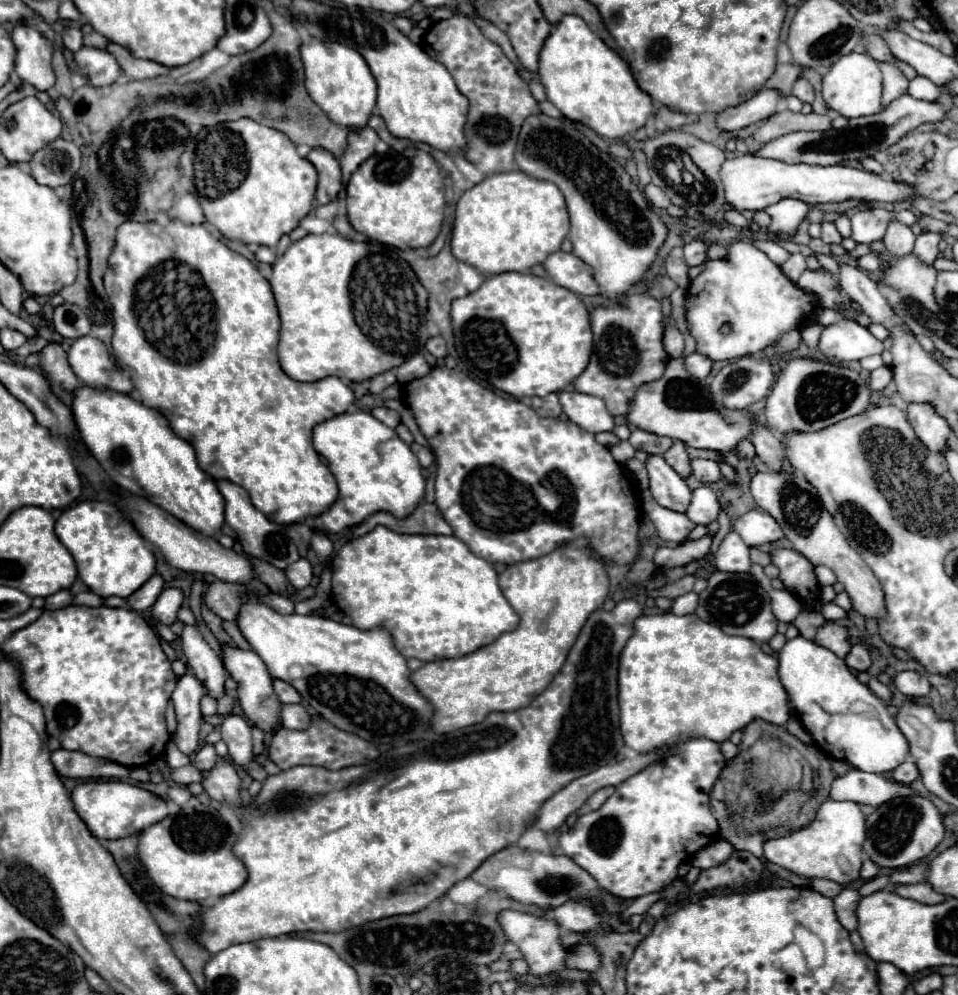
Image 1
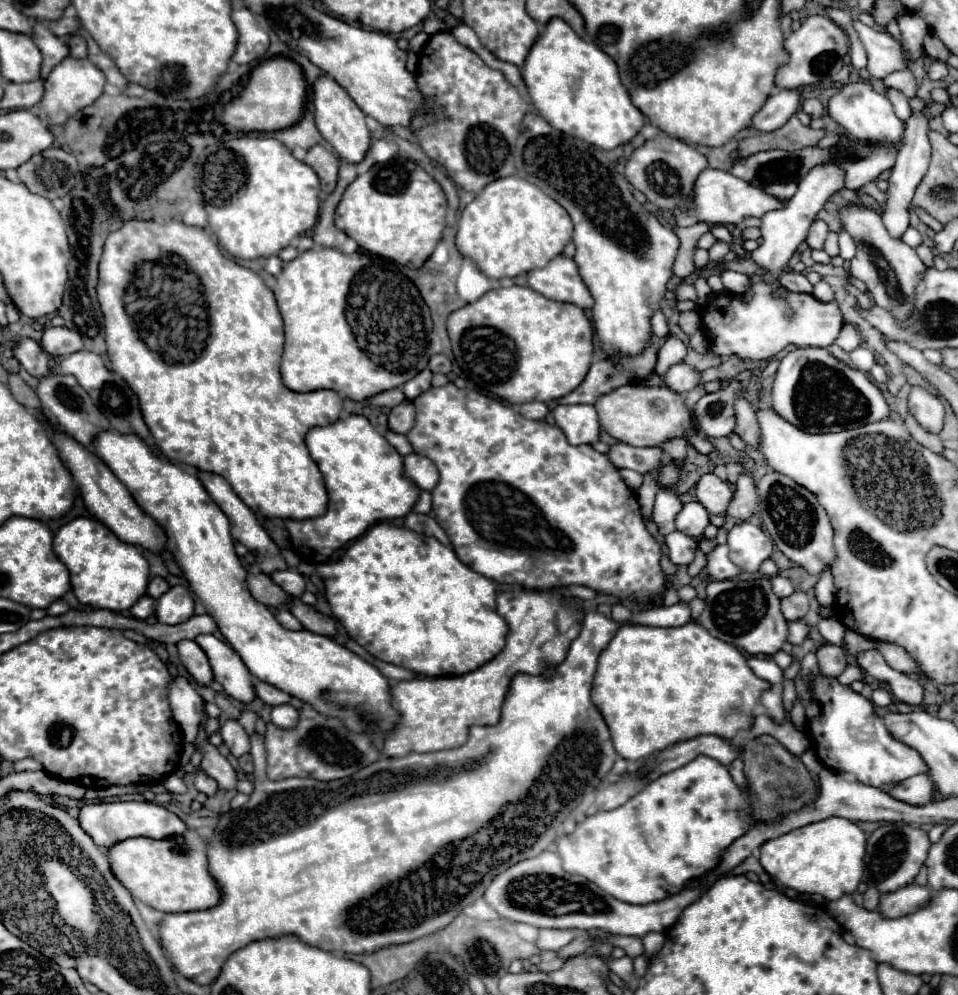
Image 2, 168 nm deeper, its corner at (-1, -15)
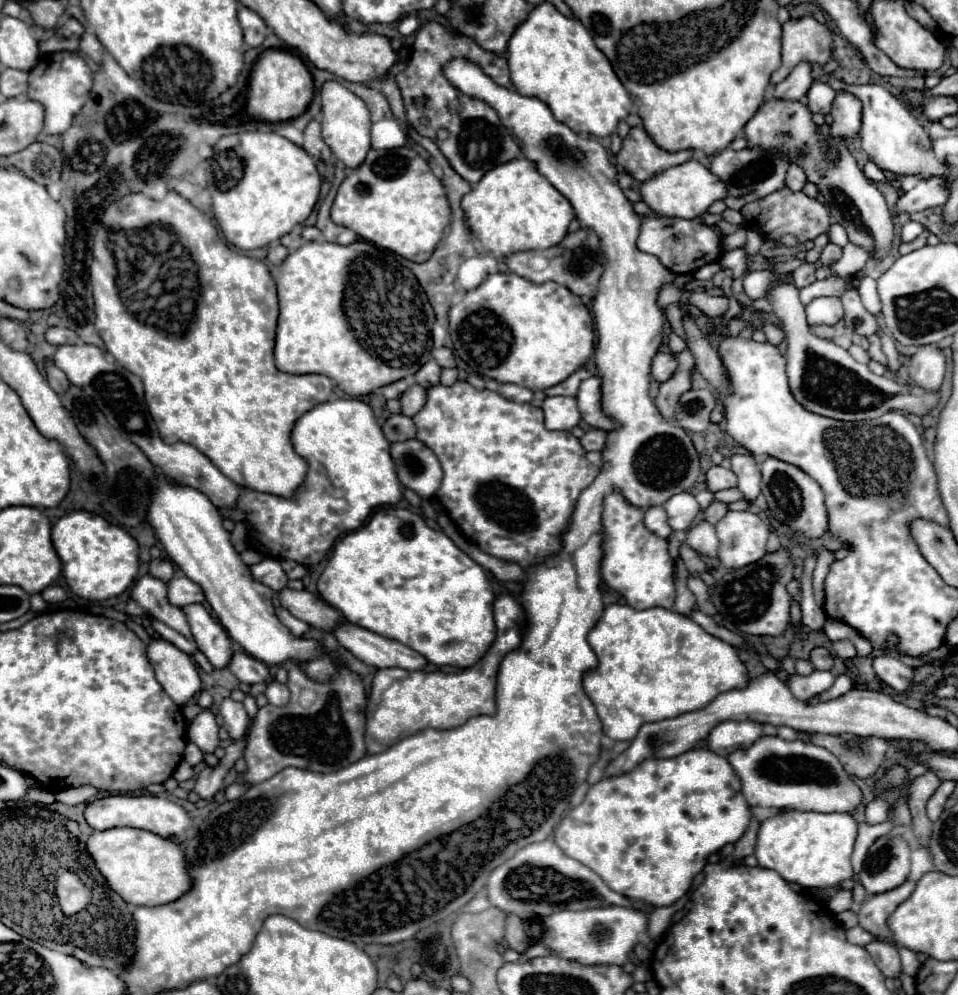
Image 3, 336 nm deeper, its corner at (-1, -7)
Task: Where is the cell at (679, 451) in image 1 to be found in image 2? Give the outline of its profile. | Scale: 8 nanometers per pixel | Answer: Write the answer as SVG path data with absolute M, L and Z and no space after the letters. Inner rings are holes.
M678 436L678 438L674 438L674 440L662 442L662 450L668 452L670 458L674 458L674 460L678 460L678 462L684 460L684 456L686 456L686 446L688 446L688 442L686 442L686 438L682 438L682 436Z

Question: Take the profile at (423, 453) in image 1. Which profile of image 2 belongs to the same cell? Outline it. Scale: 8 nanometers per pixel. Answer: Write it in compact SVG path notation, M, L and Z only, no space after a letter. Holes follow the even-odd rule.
M408 454L404 456L404 476L412 480L420 490L432 492L438 484L438 468L432 460L426 460L426 456Z

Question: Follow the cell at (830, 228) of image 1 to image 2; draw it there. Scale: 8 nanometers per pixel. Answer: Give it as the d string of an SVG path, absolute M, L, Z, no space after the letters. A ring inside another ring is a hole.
M814 220L810 230L808 230L808 236L806 236L806 244L810 248L822 248L824 246L824 240L828 236L828 226L824 220Z

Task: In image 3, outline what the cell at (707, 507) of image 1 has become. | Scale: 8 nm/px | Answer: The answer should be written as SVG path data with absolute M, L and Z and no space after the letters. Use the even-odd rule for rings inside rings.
M680 492L680 494L672 496L664 504L664 508L668 514L670 526L674 530L688 530L700 512L700 504L696 502L696 498L690 492Z

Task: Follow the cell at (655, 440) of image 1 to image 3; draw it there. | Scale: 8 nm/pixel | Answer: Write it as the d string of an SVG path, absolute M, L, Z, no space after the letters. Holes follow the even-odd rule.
M588 430L580 442L586 450L604 450L608 444L608 434L604 430Z

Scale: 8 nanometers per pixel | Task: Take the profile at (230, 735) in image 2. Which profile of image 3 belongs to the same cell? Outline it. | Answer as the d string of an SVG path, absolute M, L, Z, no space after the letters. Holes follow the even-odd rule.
M226 698L222 704L220 704L220 716L222 716L222 726L226 728L226 732L230 734L232 740L240 740L246 736L246 730L248 730L248 724L250 724L250 718L244 710L244 706L240 702L234 702L232 698Z

